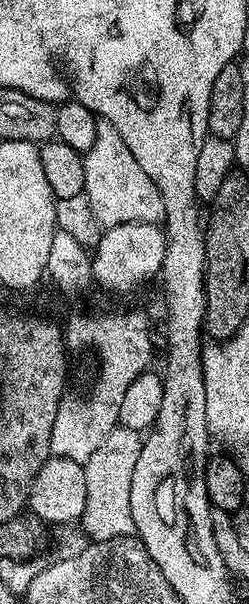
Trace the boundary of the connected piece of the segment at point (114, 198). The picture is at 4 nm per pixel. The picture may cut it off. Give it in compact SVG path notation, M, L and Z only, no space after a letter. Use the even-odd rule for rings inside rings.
M98 120L97 135L94 145L88 153L83 154L85 165L85 187L83 194L90 203L90 211L96 216L96 223L101 227L111 227L135 221L160 223L164 220L164 204L158 187L138 167L138 159L130 155L130 147L122 143L122 135L114 123Z

